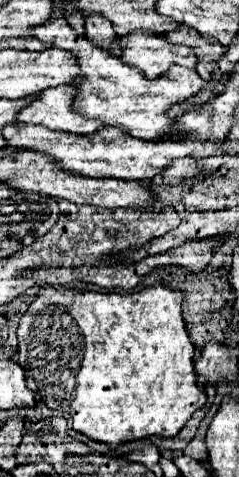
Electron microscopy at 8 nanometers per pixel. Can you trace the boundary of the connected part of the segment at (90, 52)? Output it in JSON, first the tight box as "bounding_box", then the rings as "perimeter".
{"bounding_box":[32,19,212,139],"perimeter":[[[50,19],[44,25],[32,29],[32,35],[40,39],[44,45],[62,47],[74,57],[78,57],[78,65],[82,69],[82,81],[74,85],[78,91],[74,97],[74,111],[82,113],[82,117],[106,121],[106,125],[118,127],[138,139],[162,139],[166,133],[172,133],[174,121],[166,117],[166,109],[182,99],[192,97],[200,89],[212,89],[208,81],[204,81],[196,69],[176,67],[162,77],[148,79],[140,69],[124,65],[116,55],[92,45],[86,37],[78,35],[68,21],[64,19]]]}

